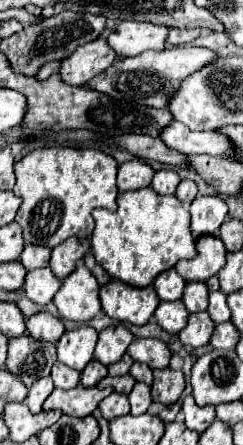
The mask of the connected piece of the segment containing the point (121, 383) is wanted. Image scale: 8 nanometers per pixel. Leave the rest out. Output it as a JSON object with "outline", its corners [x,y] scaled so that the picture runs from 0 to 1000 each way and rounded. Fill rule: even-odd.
{"outline":[[[514,840],[514,845],[481,845],[481,849],[457,849],[457,845],[440,845],[440,849],[424,849],[424,854],[416,854],[399,867],[457,867],[473,881],[531,885],[531,881],[539,881],[539,872],[547,872],[547,863],[556,863],[547,845]]]}

